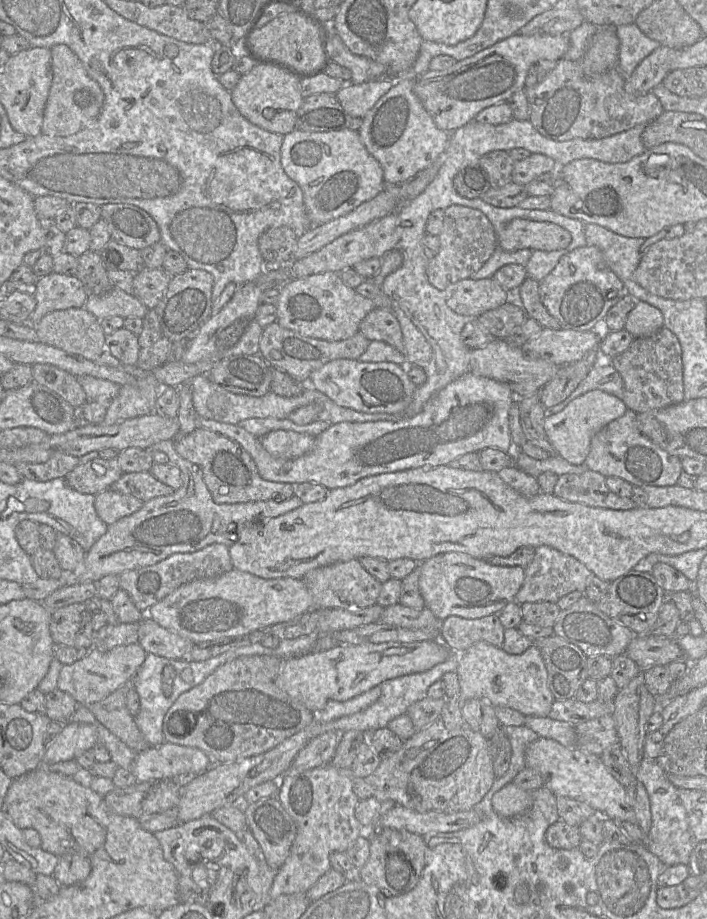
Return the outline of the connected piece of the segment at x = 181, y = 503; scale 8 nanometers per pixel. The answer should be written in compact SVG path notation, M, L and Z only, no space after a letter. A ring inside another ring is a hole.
M164 440L154 444L150 451L164 452L169 463L178 467L182 474L182 486L174 490L171 495L156 497L147 501L135 513L123 517L115 523L108 526L106 533L86 552L82 566L72 574L66 574L66 584L68 582L96 582L107 575L120 576L123 572L140 569L154 565L176 553L192 553L205 548L211 544L223 544L228 548L233 544L236 525L262 522L268 519L284 515L297 509L303 503L296 496L281 502L279 497L274 500L254 501L236 504L216 504L212 495L205 484L202 474L196 465L184 459L175 450L174 440Z

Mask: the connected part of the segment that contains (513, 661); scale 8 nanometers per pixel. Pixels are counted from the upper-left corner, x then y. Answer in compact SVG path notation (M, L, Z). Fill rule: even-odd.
M476 642L458 654L456 673L460 685L457 700L461 702L481 699L494 707L504 706L517 710L526 717L547 717L555 701L548 686L545 663L534 643L522 654L512 655L488 642Z

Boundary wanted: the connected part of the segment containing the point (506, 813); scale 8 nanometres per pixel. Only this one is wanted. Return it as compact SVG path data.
M508 783L492 797L493 810L503 817L513 818L526 813L533 804L532 791Z

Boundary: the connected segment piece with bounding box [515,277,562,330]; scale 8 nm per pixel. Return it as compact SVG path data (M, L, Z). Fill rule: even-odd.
M527 277L515 292L516 301L522 306L528 318L535 319L543 328L561 329L560 322L542 304L539 282Z

